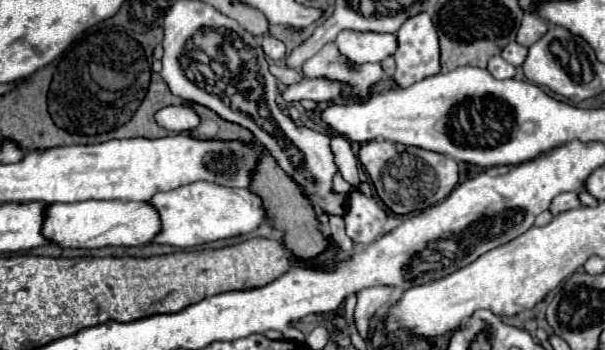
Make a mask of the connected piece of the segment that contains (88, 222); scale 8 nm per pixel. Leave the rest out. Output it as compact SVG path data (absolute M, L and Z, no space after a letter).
M86 200L76 204L50 204L42 234L62 248L102 248L102 246L148 246L160 230L158 212L144 202Z

